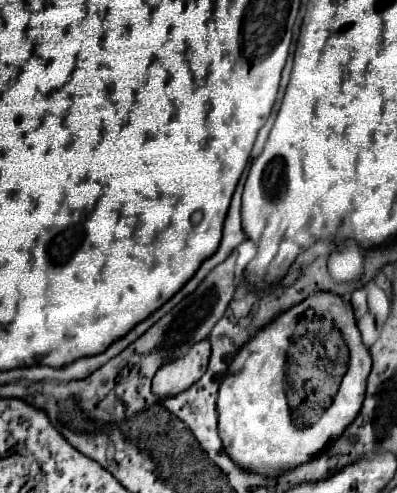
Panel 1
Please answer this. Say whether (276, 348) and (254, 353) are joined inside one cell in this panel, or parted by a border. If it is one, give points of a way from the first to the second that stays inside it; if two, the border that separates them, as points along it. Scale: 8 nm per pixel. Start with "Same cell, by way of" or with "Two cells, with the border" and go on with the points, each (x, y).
Same cell, by way of (256, 357)

